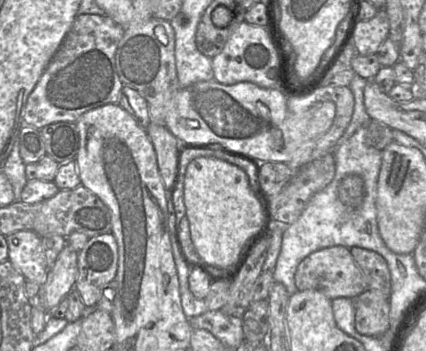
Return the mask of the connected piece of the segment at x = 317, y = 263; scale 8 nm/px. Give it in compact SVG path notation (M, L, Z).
M345 246L323 248L309 254L297 266L294 279L298 290L316 290L330 300L338 297L354 298L368 289L365 276L350 249Z

